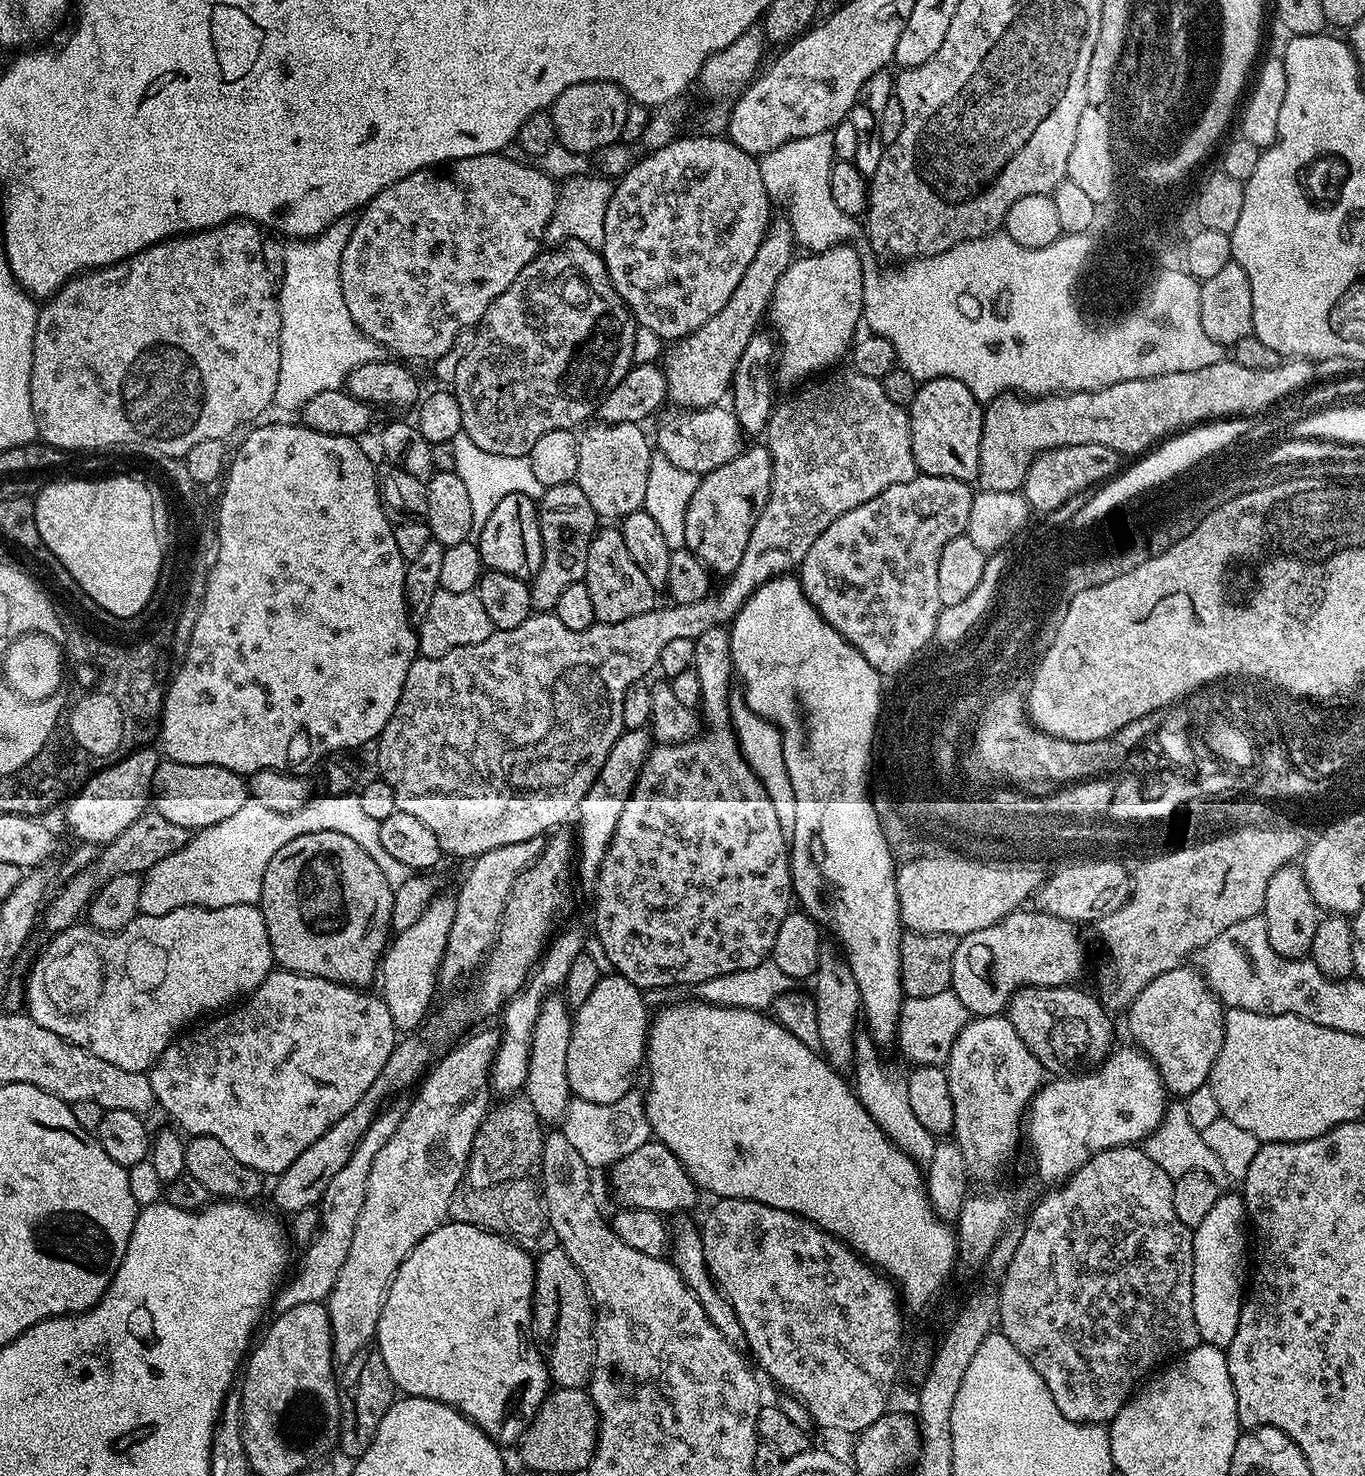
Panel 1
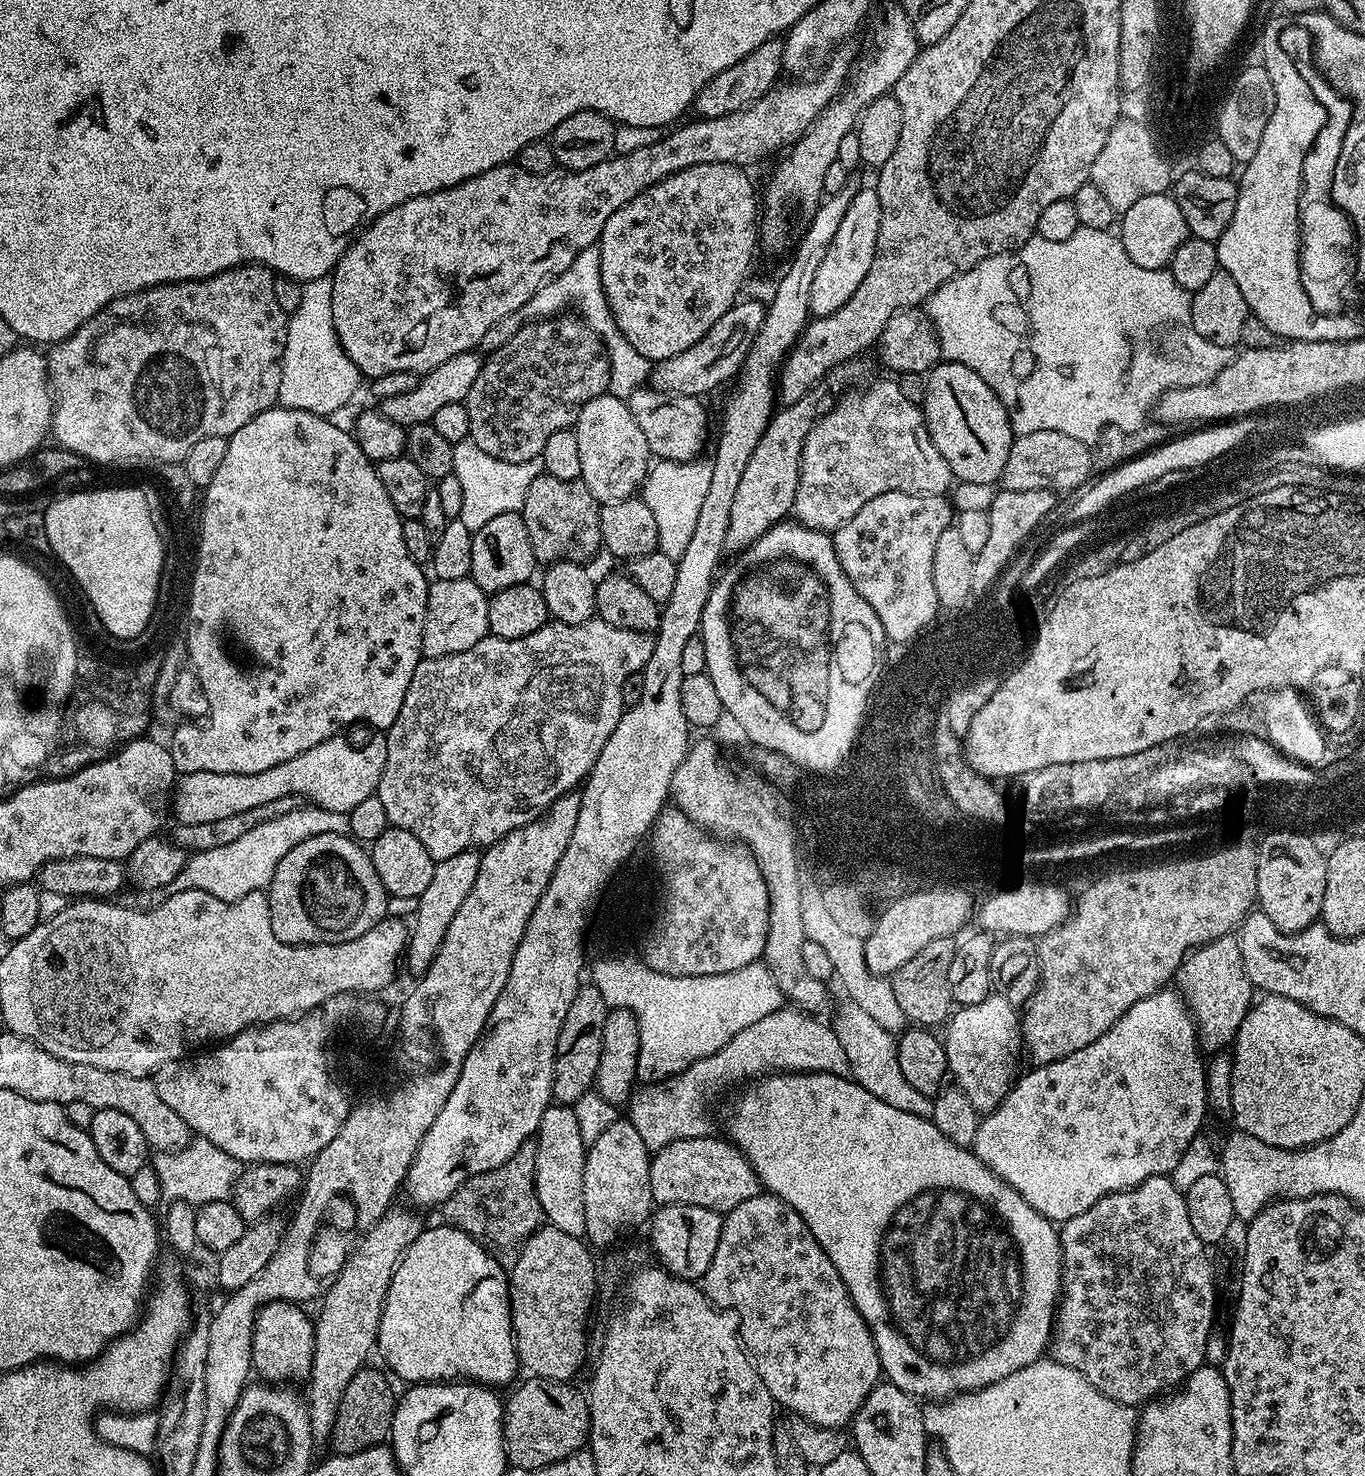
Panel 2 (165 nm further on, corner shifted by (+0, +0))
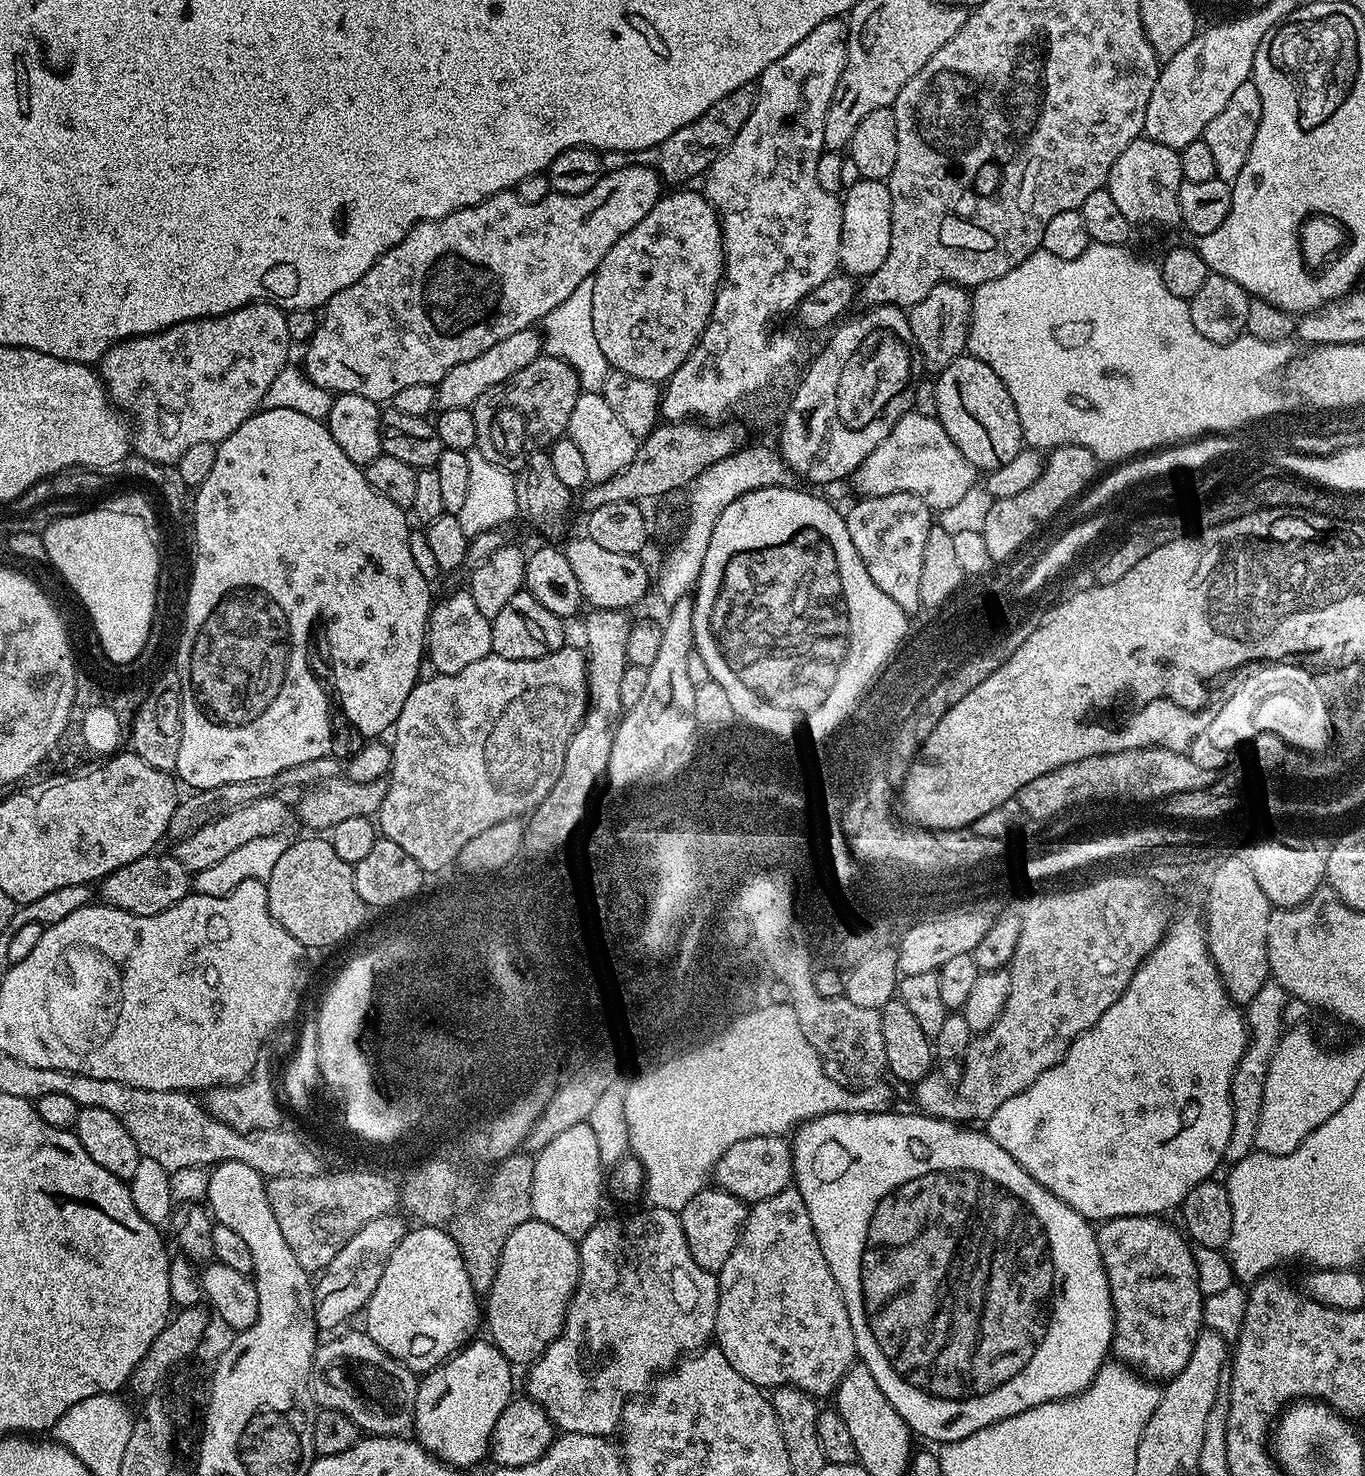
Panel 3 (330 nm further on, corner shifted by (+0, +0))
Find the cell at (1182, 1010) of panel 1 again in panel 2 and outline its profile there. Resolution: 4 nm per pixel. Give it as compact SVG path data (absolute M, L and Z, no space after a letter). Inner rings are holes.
M1229 934L1203 944L1201 948L1193 948L1180 963L1174 984L1196 1021L1201 1049L1208 1053L1220 1052L1225 1047L1225 1051L1235 1041L1238 1030L1254 1003L1254 989L1246 974L1246 966L1242 966L1239 939Z

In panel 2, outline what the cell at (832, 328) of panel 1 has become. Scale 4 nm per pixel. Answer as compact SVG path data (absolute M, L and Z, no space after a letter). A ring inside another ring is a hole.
M861 187L858 194L854 194L854 202L850 202L850 207L846 209L846 215L842 217L842 222L838 225L838 234L834 234L834 242L830 242L830 250L826 250L826 258L822 258L822 266L818 266L818 274L814 277L812 287L812 297L810 306L811 315L829 316L838 310L848 299L854 290L858 290L858 282L870 274L870 262L874 262L874 250L878 246L878 226L882 222L882 206L878 202L878 194L875 187Z

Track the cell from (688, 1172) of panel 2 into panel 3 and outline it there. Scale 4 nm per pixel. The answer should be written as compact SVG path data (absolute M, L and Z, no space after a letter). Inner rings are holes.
M755 1136L734 1142L716 1164L714 1180L724 1191L734 1194L749 1206L774 1198L774 1194L786 1190L793 1183L792 1145L784 1136Z

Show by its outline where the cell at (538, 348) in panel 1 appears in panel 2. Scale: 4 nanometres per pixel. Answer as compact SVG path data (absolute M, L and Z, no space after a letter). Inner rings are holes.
M568 315L521 323L518 334L481 363L478 378L474 378L474 386L470 386L470 394L463 403L470 414L470 438L481 450L486 450L486 454L502 458L502 462L537 459L543 453L550 434L572 428L582 406L607 393L611 382L611 362L605 344L584 320Z

